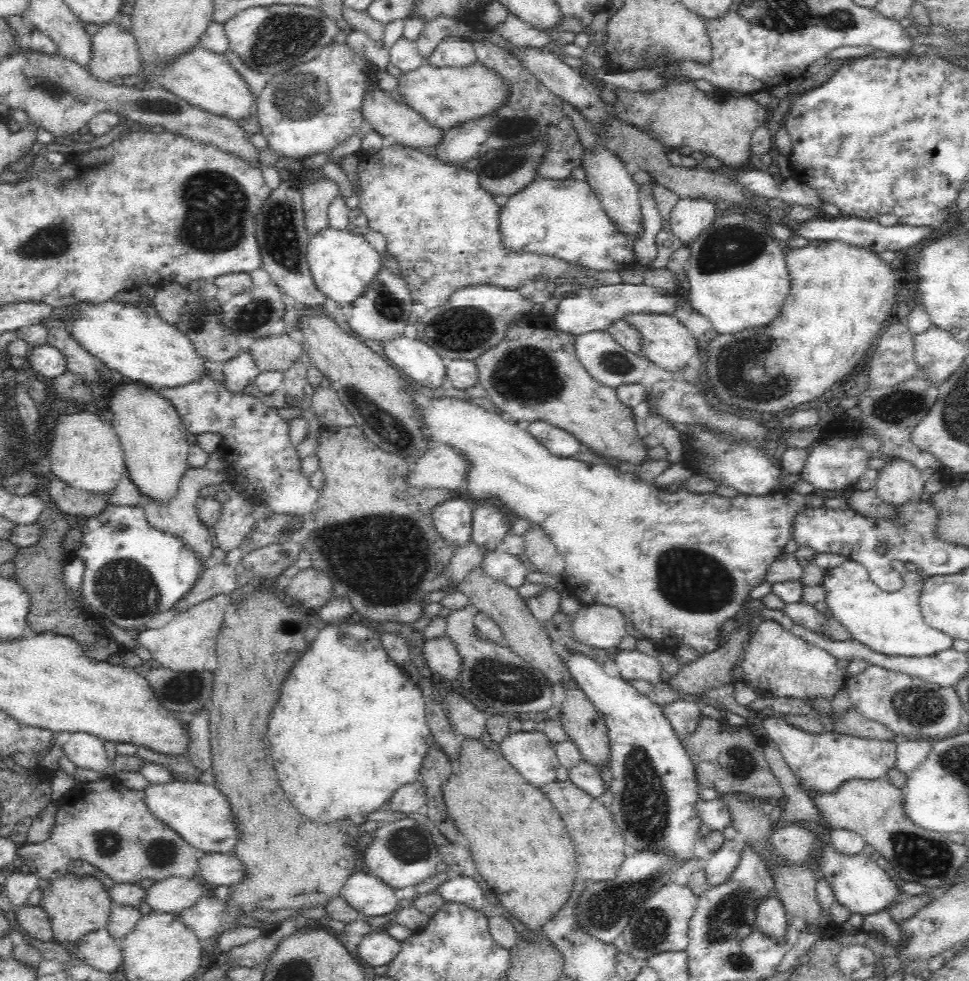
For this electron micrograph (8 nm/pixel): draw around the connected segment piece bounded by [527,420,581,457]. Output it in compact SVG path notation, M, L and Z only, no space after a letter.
M543 420L530 422L527 431L556 456L571 457L581 450L581 442L572 433Z

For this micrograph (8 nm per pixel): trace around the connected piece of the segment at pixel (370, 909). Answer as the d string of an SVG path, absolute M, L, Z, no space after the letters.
M353 872L344 883L342 888L342 898L355 908L364 918L371 918L387 915L392 912L399 902L399 899L394 895L395 888L388 886L381 878L376 877L370 872Z

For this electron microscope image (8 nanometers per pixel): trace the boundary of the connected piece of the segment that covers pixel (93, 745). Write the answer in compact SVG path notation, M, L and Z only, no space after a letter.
M72 732L63 745L63 753L80 768L89 768L101 774L113 774L113 763L106 757L101 738L87 732Z

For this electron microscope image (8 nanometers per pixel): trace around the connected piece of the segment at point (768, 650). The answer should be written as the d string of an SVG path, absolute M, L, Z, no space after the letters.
M765 620L758 625L756 632L750 636L743 651L745 652L744 661L740 664L742 672L744 672L743 683L754 690L757 698L778 696L778 698L804 698L810 701L812 698L823 697L824 700L831 701L838 690L845 688L846 680L851 678L847 668L838 668L837 659L830 651L790 634L774 620Z

